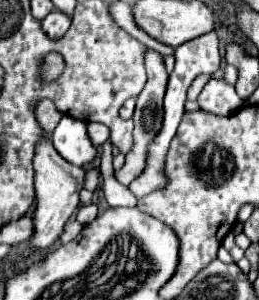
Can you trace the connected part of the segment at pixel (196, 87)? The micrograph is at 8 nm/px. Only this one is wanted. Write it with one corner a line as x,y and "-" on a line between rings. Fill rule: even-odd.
200,74
198,75
187,91
187,99
191,101
197,100
199,94
201,93
205,83
211,79
211,75

